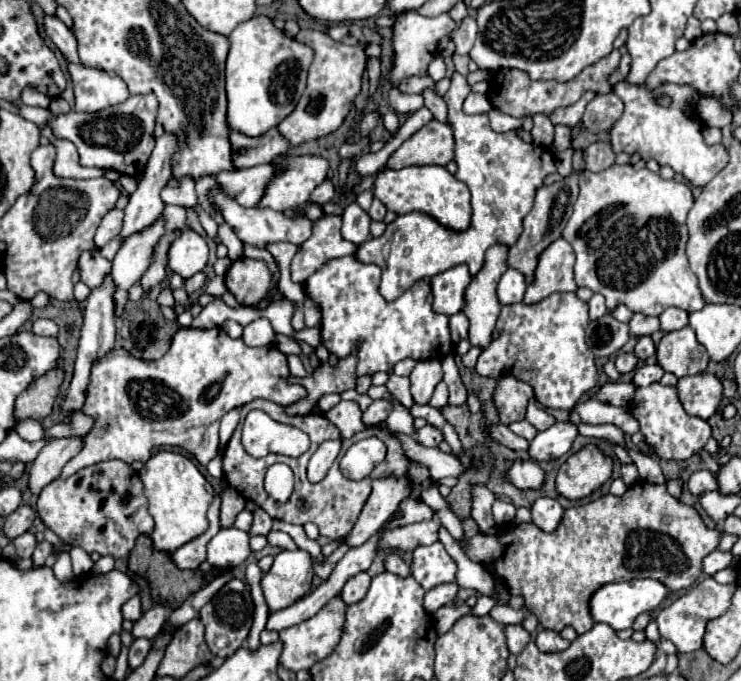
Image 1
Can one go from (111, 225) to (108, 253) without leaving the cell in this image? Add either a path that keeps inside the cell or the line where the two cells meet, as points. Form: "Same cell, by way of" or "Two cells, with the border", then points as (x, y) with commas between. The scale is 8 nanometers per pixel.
Two cells, with the border (100, 250), (107, 243), (109, 243), (111, 239), (114, 239), (117, 235), (120, 235)

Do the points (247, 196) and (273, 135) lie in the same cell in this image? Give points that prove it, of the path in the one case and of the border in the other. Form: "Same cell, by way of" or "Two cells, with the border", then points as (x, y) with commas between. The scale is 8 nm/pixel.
Two cells, with the border (236, 170), (248, 169), (249, 167), (255, 167), (255, 165), (262, 165), (265, 163), (274, 162)

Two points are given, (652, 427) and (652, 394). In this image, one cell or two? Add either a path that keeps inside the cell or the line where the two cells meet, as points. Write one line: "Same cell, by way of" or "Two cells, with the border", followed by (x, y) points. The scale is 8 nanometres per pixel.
Same cell, by way of (654, 411)

